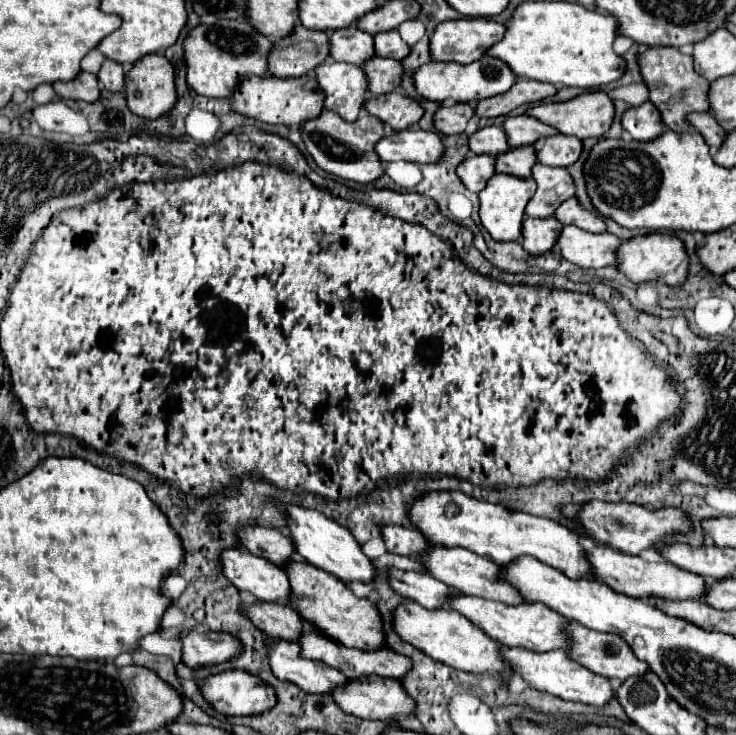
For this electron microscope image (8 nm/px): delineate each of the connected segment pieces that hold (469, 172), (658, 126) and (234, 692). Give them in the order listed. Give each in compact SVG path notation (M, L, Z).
M475 155L475 157L465 159L457 167L457 175L461 177L461 181L465 183L469 191L479 193L489 181L489 177L495 175L493 163L495 163L495 155Z
M649 101L625 111L623 127L635 137L635 141L653 141L665 131L661 113Z
M223 671L205 677L199 691L217 713L223 715L257 715L269 711L275 703L273 687L247 671Z

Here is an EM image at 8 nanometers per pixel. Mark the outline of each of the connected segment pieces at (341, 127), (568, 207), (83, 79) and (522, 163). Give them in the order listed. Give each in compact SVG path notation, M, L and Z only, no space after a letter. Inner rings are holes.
M323 109L323 113L319 117L303 123L301 135L303 135L305 147L313 155L315 163L331 175L359 181L365 185L373 183L385 175L385 167L383 167L381 159L377 159L377 153L373 151L373 147L375 147L377 139L383 139L387 135L387 131L385 131L385 125L377 117L373 117L365 111L357 121L349 123L349 121L341 119L339 115L333 115L333 111Z
M577 197L567 199L565 203L559 205L559 209L555 211L555 217L563 223L563 225L577 225L585 231L593 231L593 233L605 233L607 225L605 219L599 213L587 211L579 205Z
M79 73L73 81L65 81L65 83L53 83L55 93L61 99L81 99L87 103L93 103L99 99L101 91L99 91L99 83L97 77L91 73Z
M533 145L517 147L505 155L497 155L497 173L507 173L507 175L529 179L535 163L537 163L537 155L533 151Z

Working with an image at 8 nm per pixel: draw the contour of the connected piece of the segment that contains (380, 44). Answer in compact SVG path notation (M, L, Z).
M397 31L389 33L379 33L375 35L375 53L379 57L389 57L389 59L405 59L411 53L411 47L401 39Z

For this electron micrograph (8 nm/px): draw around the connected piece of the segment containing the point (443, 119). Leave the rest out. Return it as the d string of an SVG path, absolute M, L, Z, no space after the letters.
M449 103L443 105L437 113L435 113L435 127L439 133L445 135L455 135L455 133L463 133L469 119L475 115L473 105L469 103Z

